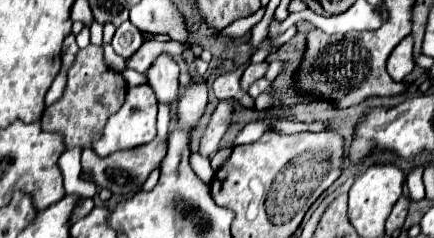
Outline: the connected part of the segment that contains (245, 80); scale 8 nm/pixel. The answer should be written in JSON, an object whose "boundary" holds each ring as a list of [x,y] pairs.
{"boundary":[[[265,60],[265,62],[261,62],[261,64],[249,64],[249,66],[245,68],[243,76],[241,76],[241,88],[247,92],[247,90],[249,90],[249,86],[251,86],[253,82],[257,82],[259,78],[263,78],[263,76],[265,76],[267,66],[269,66],[269,62],[267,62],[267,60]]]}

